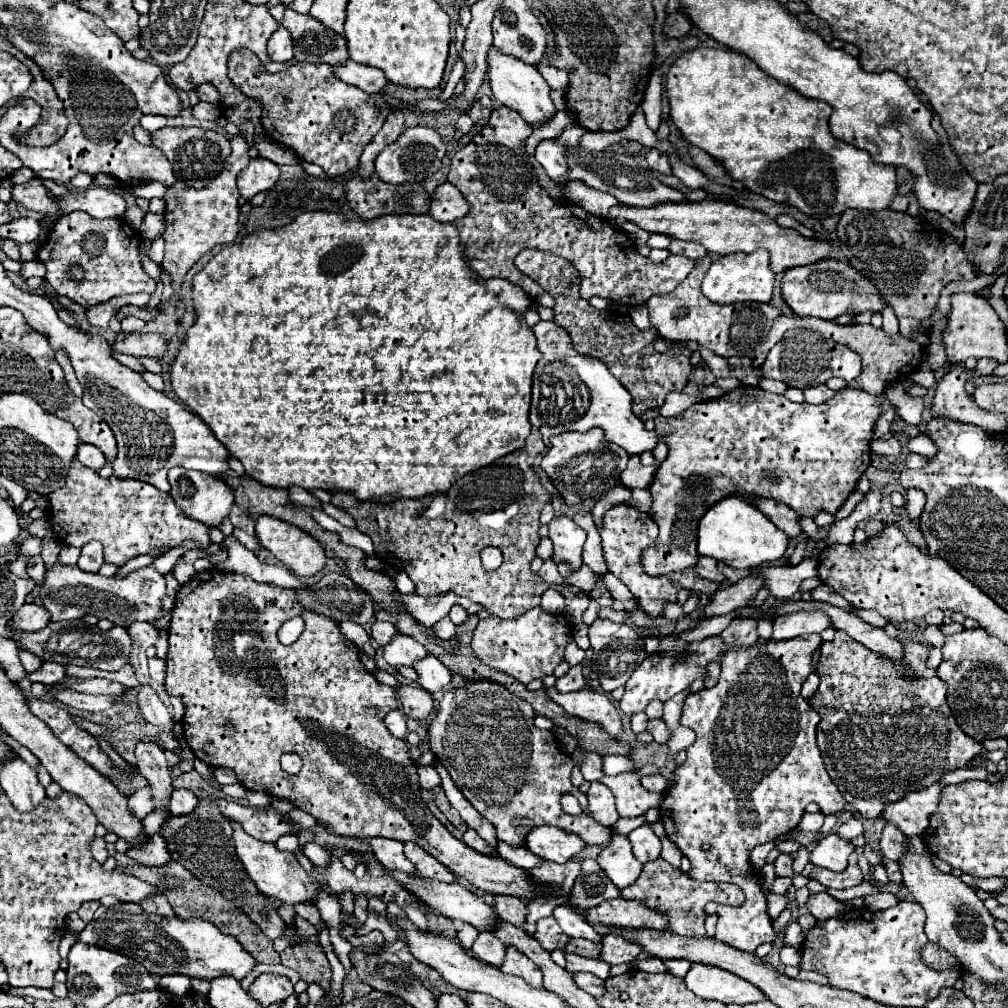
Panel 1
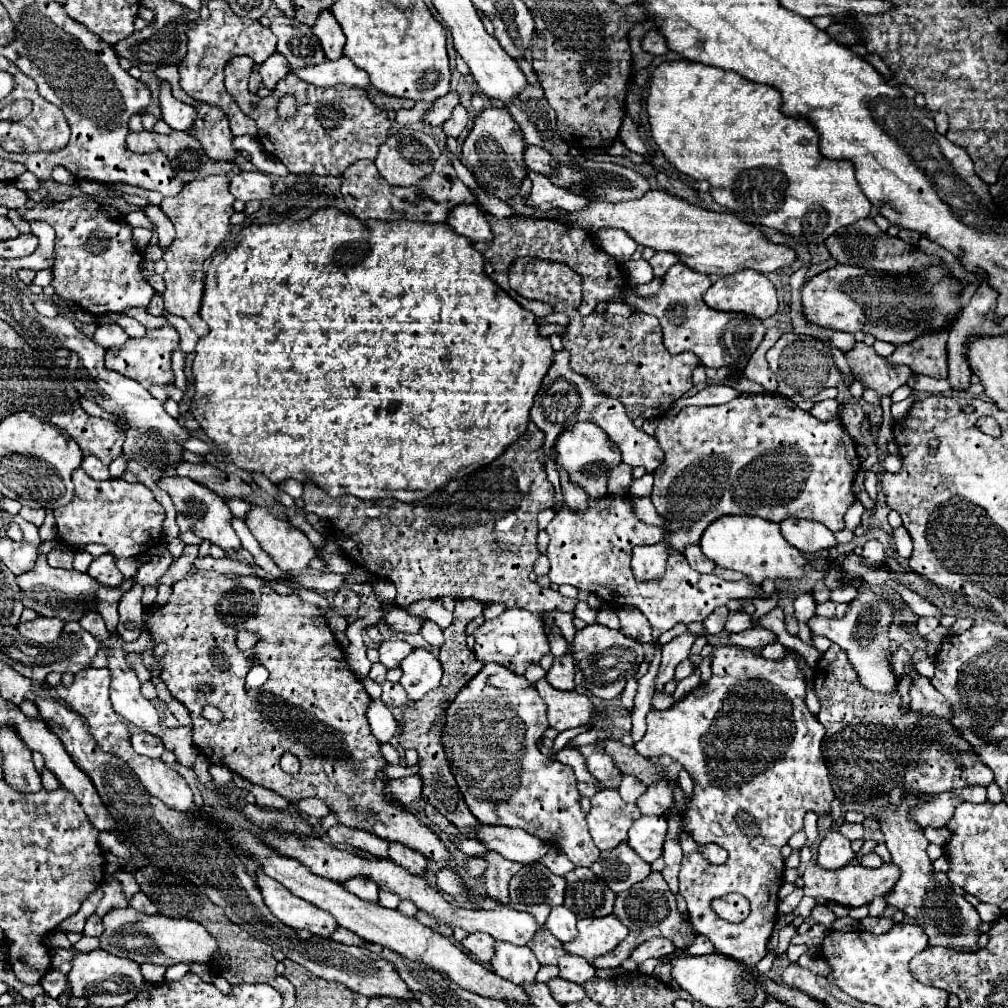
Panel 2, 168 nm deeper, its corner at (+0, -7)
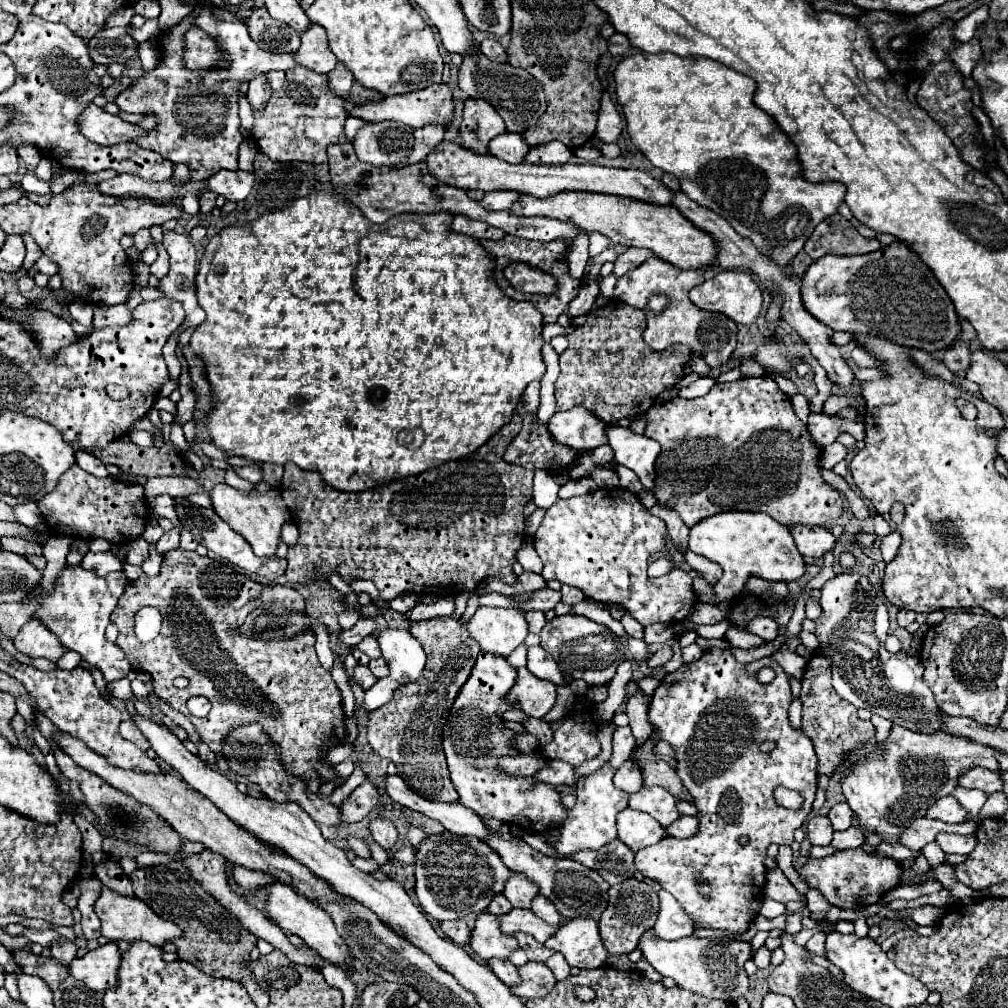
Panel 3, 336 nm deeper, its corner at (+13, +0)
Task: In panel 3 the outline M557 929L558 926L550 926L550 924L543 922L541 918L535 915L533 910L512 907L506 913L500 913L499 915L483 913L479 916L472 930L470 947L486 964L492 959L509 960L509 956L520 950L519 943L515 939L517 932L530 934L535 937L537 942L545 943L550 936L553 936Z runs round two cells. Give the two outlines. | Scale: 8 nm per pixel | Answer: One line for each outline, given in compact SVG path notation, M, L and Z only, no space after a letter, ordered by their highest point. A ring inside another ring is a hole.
M525 908L509 909L506 913L497 915L501 932L506 936L514 936L517 932L524 932L535 937L537 942L545 943L558 926L550 926L538 918L533 910Z
M483 913L477 918L470 947L486 964L492 959L509 960L509 956L520 950L515 935L503 934L497 915L491 913Z

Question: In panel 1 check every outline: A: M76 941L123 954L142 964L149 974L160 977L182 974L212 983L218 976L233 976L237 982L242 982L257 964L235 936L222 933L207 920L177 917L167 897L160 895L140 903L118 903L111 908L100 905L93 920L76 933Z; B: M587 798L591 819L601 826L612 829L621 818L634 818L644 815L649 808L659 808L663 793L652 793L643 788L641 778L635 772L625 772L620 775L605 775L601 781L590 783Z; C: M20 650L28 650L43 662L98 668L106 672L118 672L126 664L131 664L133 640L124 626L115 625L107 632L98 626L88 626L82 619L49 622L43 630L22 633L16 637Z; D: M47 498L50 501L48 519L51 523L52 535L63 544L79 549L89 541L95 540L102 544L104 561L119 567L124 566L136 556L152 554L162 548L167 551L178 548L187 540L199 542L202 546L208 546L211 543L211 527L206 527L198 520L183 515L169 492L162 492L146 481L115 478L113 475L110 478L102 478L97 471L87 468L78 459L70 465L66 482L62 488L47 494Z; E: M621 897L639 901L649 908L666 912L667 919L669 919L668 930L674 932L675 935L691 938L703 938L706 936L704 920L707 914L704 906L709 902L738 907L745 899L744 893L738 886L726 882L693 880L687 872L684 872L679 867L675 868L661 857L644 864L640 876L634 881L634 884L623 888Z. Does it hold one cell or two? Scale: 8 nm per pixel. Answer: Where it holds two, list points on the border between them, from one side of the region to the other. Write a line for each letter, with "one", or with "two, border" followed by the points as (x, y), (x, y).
A: two, border (140, 903), (146, 911), (168, 918), (176, 917)
B: two, border (601, 780), (613, 794), (615, 810), (621, 817)
C: one
D: one
E: one

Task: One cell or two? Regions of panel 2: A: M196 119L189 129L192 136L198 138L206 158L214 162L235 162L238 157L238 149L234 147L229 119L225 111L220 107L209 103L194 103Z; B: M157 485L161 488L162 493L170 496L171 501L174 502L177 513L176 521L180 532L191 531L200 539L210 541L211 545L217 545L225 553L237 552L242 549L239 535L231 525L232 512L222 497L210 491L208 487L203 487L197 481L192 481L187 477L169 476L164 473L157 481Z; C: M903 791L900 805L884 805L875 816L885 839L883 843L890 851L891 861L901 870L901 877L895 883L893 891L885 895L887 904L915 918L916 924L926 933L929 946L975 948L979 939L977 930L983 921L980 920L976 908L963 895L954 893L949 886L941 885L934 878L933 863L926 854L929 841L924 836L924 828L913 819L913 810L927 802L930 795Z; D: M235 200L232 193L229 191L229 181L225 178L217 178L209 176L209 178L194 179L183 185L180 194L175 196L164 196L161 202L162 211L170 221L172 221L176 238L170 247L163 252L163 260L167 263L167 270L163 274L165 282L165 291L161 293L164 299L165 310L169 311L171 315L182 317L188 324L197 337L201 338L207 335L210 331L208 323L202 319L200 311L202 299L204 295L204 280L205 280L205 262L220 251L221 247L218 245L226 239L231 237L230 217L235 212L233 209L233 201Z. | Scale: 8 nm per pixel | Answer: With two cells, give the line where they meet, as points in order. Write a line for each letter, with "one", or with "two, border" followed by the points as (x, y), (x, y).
A: one
B: one
C: one
D: one

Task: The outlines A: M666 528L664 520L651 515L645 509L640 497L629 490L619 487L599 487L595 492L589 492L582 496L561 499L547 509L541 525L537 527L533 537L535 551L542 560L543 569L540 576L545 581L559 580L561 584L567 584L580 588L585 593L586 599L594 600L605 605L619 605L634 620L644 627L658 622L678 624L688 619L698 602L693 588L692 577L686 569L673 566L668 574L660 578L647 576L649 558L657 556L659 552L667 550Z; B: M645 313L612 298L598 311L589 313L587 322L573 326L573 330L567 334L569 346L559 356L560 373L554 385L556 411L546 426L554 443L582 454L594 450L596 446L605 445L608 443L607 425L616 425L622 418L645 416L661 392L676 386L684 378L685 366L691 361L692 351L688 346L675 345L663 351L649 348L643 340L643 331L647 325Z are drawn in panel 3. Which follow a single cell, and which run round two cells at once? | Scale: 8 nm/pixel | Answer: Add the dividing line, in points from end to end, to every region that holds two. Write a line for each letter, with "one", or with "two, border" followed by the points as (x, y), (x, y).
A: one
B: two, border (556, 411), (580, 406), (607, 424)

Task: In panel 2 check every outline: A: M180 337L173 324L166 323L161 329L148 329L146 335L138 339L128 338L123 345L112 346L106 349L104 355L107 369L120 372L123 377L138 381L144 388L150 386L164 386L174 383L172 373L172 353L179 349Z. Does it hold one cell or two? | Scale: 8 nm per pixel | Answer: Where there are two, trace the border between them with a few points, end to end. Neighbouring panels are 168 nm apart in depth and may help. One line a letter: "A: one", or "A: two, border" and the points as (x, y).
A: one

